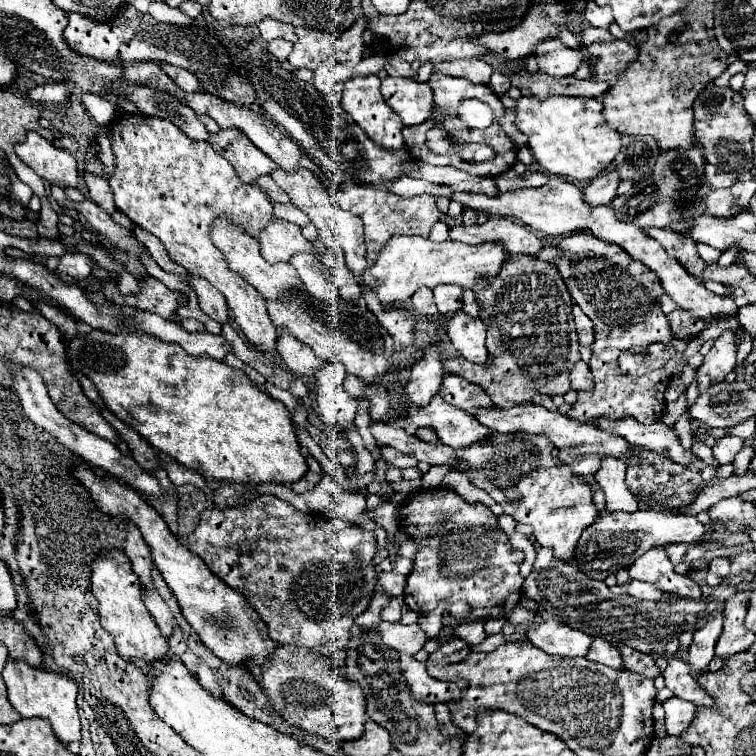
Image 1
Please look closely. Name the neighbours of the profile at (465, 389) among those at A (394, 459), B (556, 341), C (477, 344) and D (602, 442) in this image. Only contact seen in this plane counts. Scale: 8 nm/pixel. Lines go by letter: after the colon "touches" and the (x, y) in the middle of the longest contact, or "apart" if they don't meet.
A: apart
B: touches (477, 384)
C: apart
D: touches (483, 410)

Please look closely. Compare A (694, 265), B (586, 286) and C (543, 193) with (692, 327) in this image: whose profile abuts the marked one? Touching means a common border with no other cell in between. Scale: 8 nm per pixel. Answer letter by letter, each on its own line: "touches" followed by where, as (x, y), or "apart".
A: apart
B: touches (673, 331)
C: touches (693, 314)

